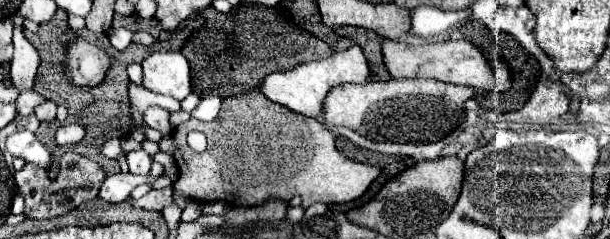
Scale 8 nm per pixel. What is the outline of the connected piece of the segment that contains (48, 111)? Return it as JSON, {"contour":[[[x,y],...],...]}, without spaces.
{"contour":[[[43,101],[41,105],[35,107],[35,117],[39,121],[53,121],[55,119],[55,111],[57,111],[57,105],[53,101]]]}

